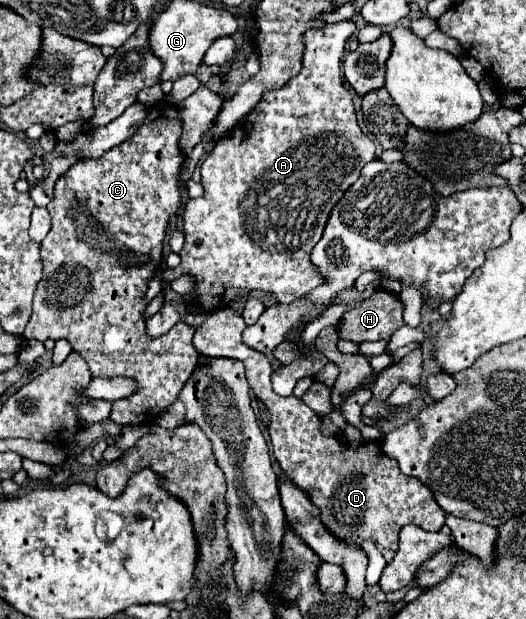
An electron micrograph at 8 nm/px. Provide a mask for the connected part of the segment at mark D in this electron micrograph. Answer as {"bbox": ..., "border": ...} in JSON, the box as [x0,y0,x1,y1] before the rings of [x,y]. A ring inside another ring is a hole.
{"bbox":[194,309,444,549],"border":[[[218,309],[214,311],[202,327],[196,329],[194,335],[194,345],[202,355],[212,355],[212,357],[232,357],[238,359],[246,365],[246,377],[248,383],[254,391],[254,395],[268,407],[270,411],[270,441],[272,441],[272,451],[284,473],[302,489],[310,495],[310,501],[320,509],[322,523],[338,541],[346,541],[348,545],[358,545],[362,547],[364,541],[372,541],[376,547],[384,549],[398,549],[398,531],[406,523],[418,523],[424,531],[440,531],[444,525],[444,511],[438,507],[438,503],[432,497],[432,491],[422,485],[416,477],[408,477],[398,469],[398,461],[388,457],[382,451],[382,445],[378,441],[364,441],[358,445],[358,449],[350,447],[344,439],[338,439],[338,435],[324,435],[322,433],[322,417],[314,413],[302,399],[290,395],[290,397],[280,397],[274,393],[270,375],[272,375],[272,365],[264,353],[258,353],[256,349],[250,349],[242,341],[242,331],[246,329],[246,323],[242,315],[234,313],[232,309]]]}

